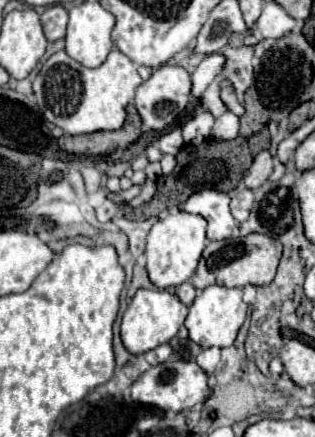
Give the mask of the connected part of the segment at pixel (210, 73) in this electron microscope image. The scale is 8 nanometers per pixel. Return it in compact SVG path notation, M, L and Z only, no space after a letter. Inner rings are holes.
M222 54L206 56L206 58L200 62L200 66L192 72L192 80L194 80L194 90L192 90L192 94L194 94L196 98L200 98L202 92L204 92L204 88L222 72L224 60L226 60L226 56Z

